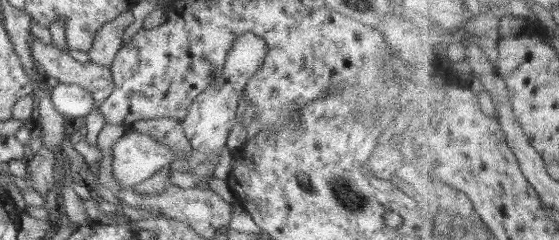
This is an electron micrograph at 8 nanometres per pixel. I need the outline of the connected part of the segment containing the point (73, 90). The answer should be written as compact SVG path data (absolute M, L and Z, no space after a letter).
M59 83L53 87L50 99L57 112L79 124L93 108L96 108L93 95L82 85Z

